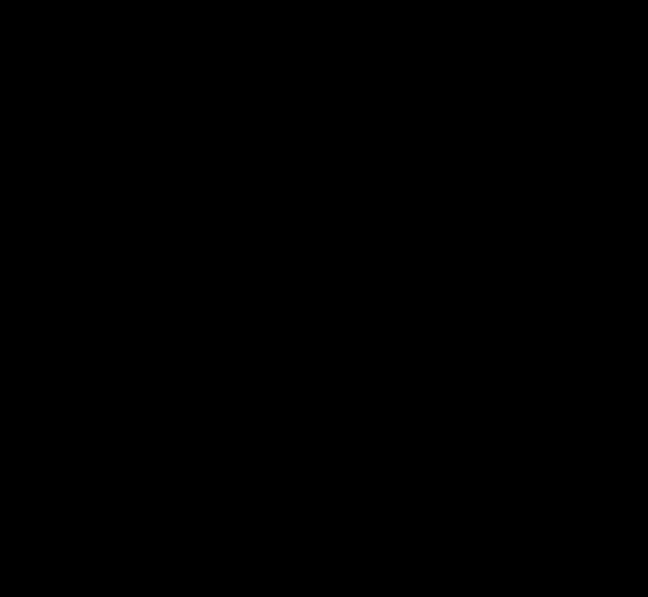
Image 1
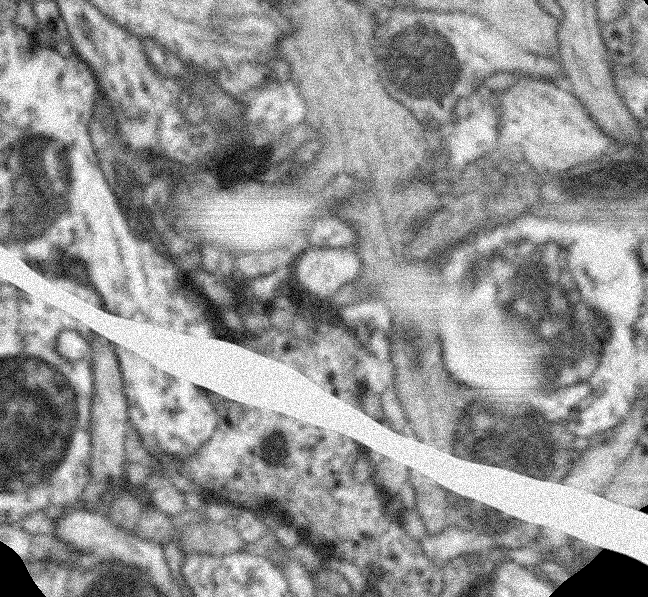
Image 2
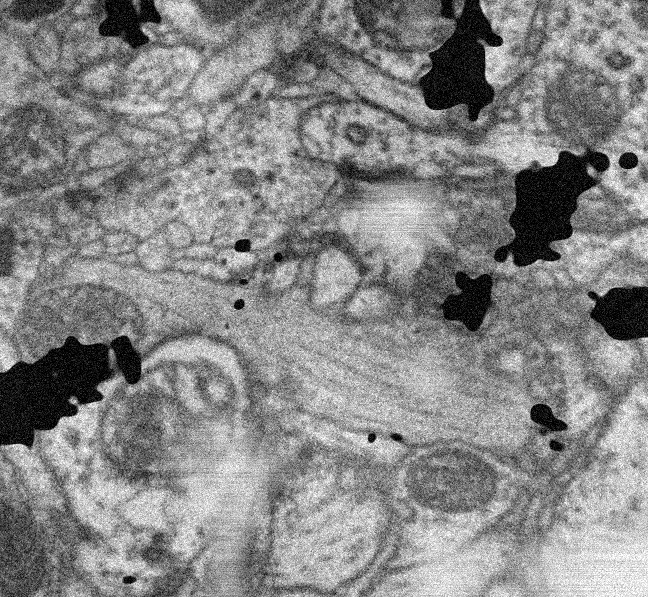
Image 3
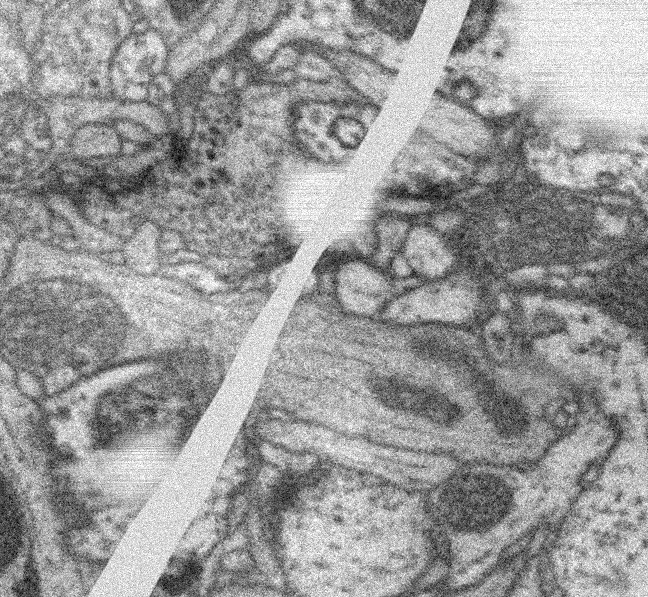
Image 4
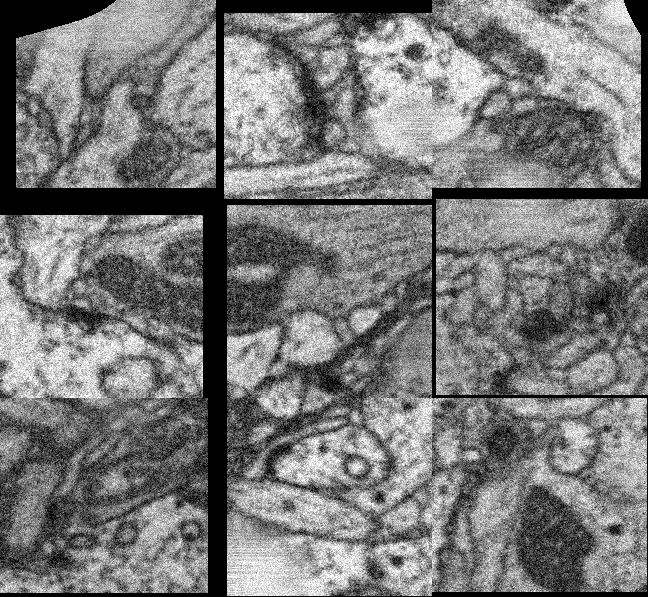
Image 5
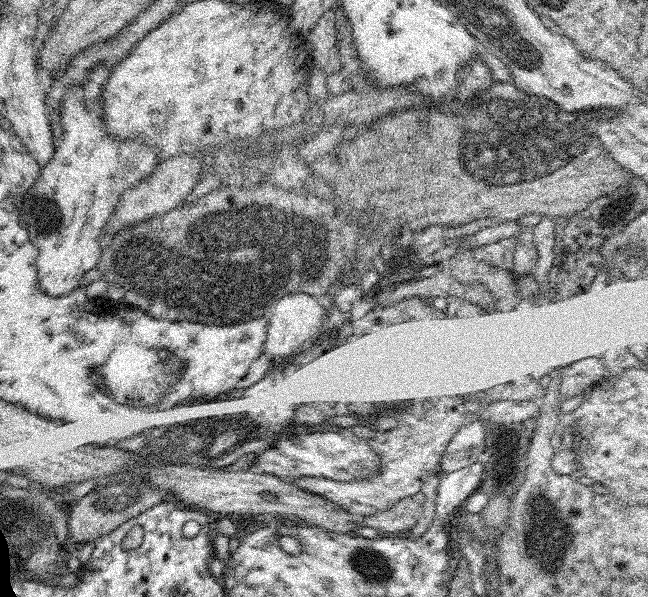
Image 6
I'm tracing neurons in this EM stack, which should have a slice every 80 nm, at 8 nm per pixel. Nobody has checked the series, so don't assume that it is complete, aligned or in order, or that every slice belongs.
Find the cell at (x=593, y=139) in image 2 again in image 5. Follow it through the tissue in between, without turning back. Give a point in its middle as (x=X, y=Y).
(x=239, y=101)

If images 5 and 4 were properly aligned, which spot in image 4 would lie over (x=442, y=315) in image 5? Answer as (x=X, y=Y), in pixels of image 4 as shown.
(x=210, y=234)

